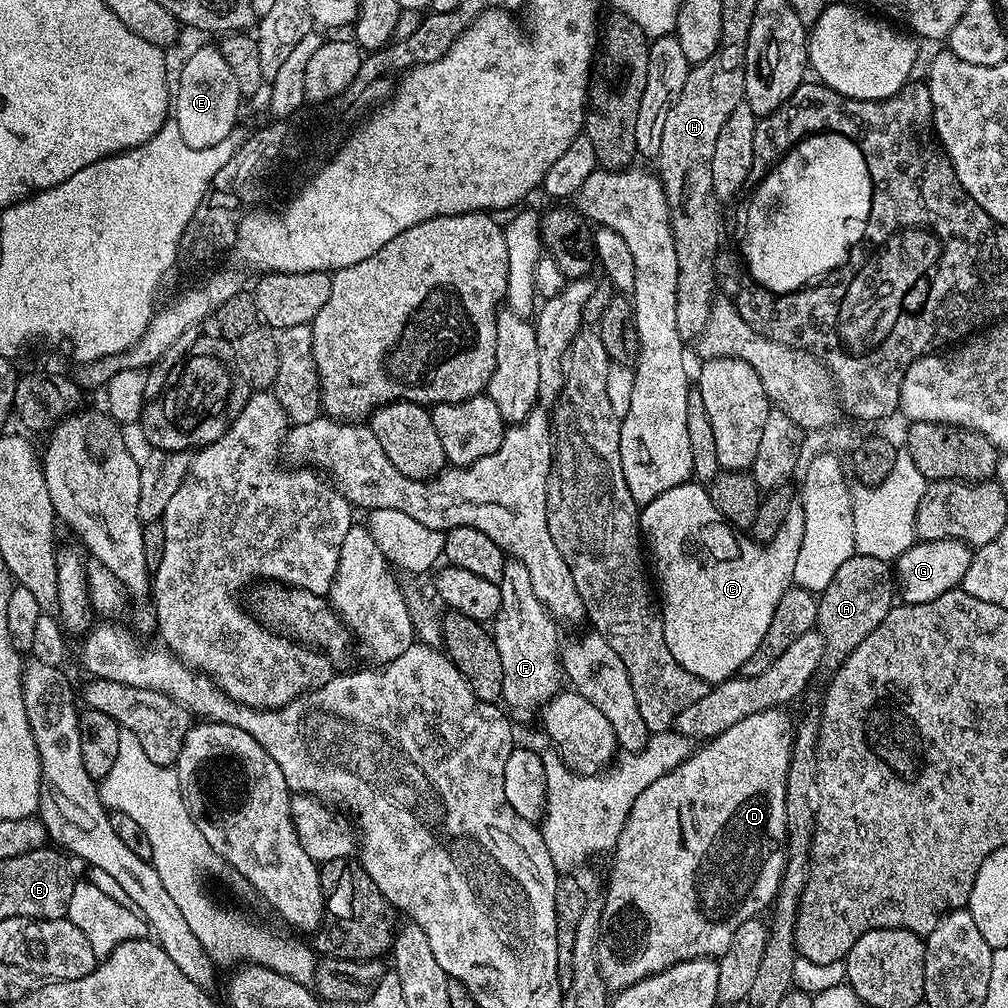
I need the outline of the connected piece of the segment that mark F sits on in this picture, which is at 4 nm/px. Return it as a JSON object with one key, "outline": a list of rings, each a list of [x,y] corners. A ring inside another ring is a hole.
{"outline":[[[505,559],[502,578],[498,583],[502,606],[490,631],[498,646],[498,654],[502,657],[502,704],[511,719],[519,722],[530,719],[535,712],[537,715],[561,691],[562,635],[558,621],[548,613],[546,606],[542,606],[542,602],[538,602],[538,594],[534,594],[534,585],[530,582],[530,573],[520,560]]]}

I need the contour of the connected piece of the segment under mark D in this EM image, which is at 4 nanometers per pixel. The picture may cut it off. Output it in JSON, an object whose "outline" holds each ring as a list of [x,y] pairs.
{"outline":[[[783,707],[767,708],[758,714],[750,714],[750,718],[742,718],[742,722],[734,722],[730,730],[711,737],[707,742],[695,749],[670,774],[662,774],[658,782],[646,786],[642,794],[634,802],[630,814],[626,818],[626,826],[618,838],[614,851],[611,853],[612,874],[608,886],[608,897],[602,903],[600,913],[600,936],[596,940],[596,960],[609,990],[619,990],[634,986],[642,978],[654,975],[655,972],[666,970],[683,960],[694,958],[719,958],[730,946],[734,938],[734,930],[742,926],[742,922],[753,919],[760,911],[767,909],[776,899],[776,891],[784,873],[788,831],[786,830],[786,778],[790,770],[792,757],[792,737],[794,720],[784,713]]]}

